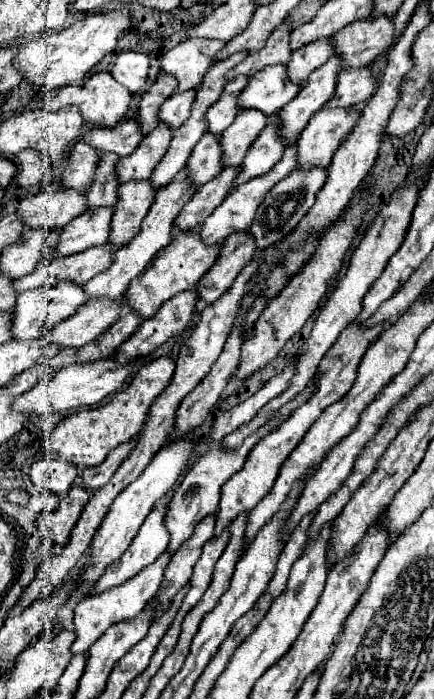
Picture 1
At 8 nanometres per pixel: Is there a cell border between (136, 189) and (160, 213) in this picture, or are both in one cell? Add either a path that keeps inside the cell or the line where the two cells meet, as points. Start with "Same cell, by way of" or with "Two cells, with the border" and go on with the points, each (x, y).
Two cells, with the border (119, 248), (131, 242), (141, 231), (141, 224), (147, 217), (152, 203), (155, 201), (157, 189)

